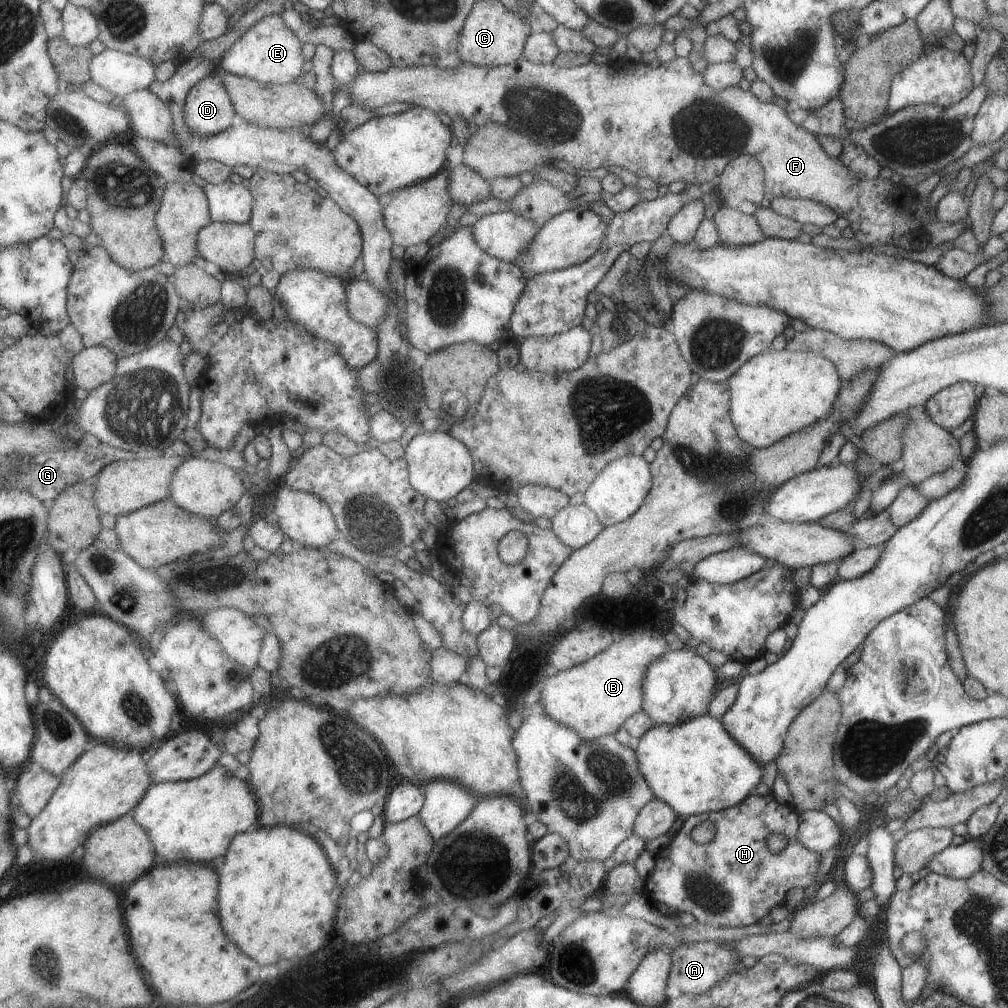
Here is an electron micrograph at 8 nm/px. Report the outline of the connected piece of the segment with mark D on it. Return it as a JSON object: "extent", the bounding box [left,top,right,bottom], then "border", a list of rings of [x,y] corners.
{"extent":[184,71,240,137],"border":[[[220,71],[207,75],[191,89],[184,115],[188,126],[202,137],[224,133],[240,120]]]}

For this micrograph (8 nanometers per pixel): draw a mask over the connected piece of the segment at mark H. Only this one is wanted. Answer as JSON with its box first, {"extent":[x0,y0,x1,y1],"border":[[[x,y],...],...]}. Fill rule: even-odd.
{"extent":[644,792,822,928],"border":[[[769,792],[765,796],[758,795],[747,795],[741,802],[734,804],[733,806],[718,810],[711,811],[708,813],[701,813],[698,815],[688,816],[684,818],[682,822],[681,828],[670,838],[670,841],[664,846],[661,847],[654,856],[654,870],[648,877],[646,877],[644,884],[644,892],[651,900],[651,903],[656,904],[657,902],[661,903],[663,908],[674,908],[676,910],[676,914],[679,912],[687,912],[687,914],[691,914],[697,922],[702,924],[715,924],[715,926],[730,926],[735,928],[739,927],[753,927],[753,925],[758,921],[764,918],[769,914],[770,908],[773,908],[776,904],[781,904],[783,902],[783,897],[785,896],[785,892],[789,890],[789,888],[803,888],[804,890],[808,887],[811,887],[816,882],[816,873],[818,872],[818,868],[822,859],[820,853],[816,853],[810,851],[808,848],[805,848],[798,840],[798,813],[791,807],[786,804],[779,804]],[[703,820],[710,820],[716,827],[715,834],[713,838],[705,843],[705,844],[696,844],[691,837],[689,836],[689,832],[691,829]],[[771,833],[779,833],[783,834],[786,838],[786,845],[782,848],[780,852],[770,852],[767,849],[767,844],[765,840],[767,840],[767,836]]]}

